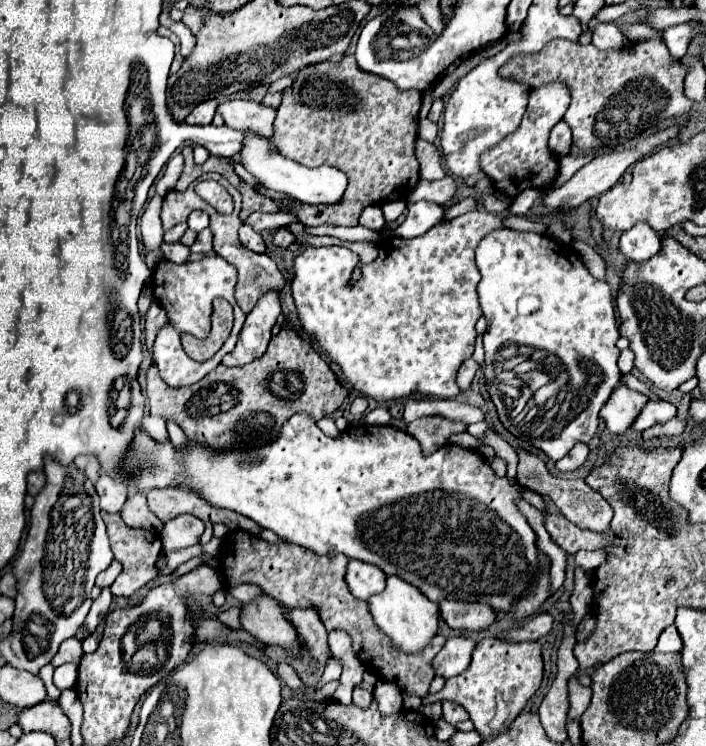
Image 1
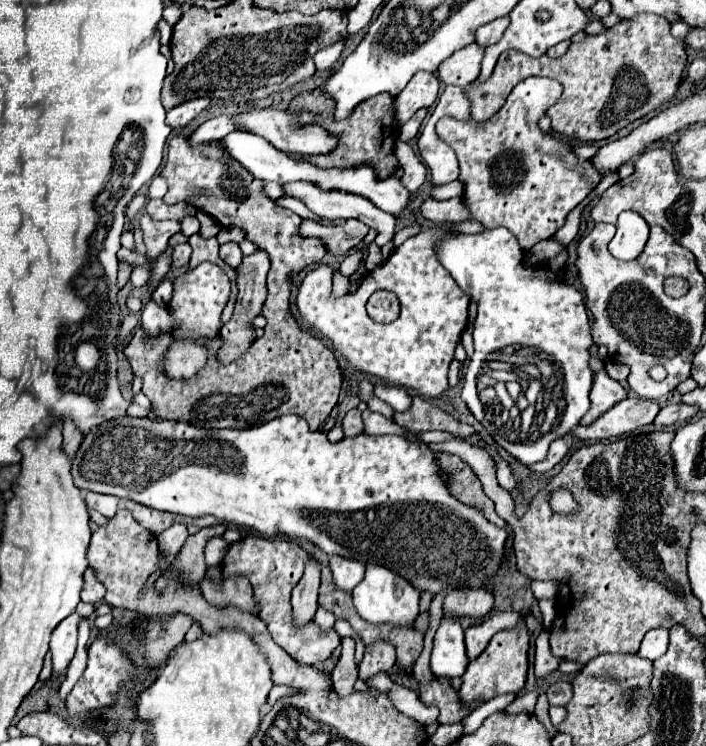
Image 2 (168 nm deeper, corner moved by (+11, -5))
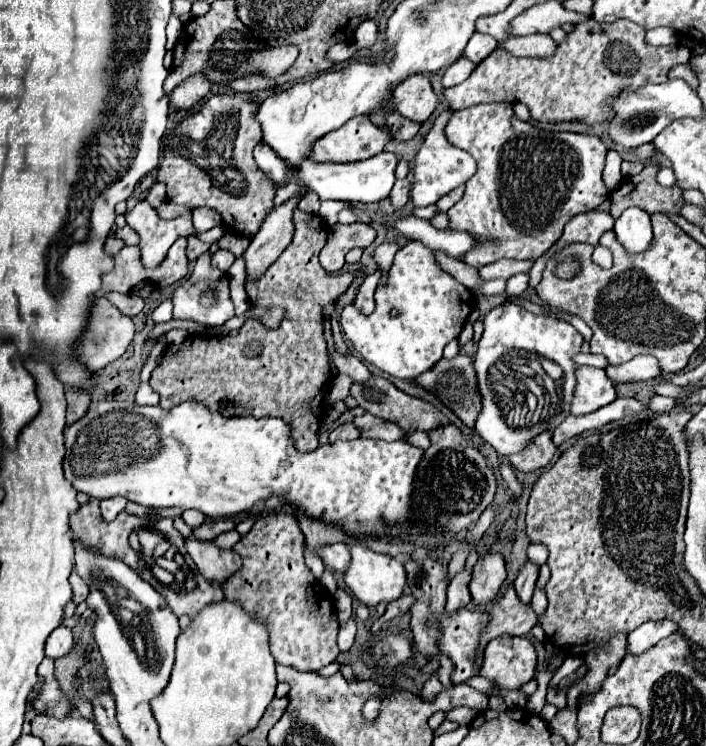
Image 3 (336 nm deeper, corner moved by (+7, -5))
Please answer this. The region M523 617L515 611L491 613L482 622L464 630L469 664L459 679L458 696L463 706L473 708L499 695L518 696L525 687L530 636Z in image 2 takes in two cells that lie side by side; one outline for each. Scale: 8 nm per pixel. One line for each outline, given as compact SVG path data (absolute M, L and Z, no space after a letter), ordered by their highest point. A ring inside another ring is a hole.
M515 611L491 613L482 622L464 630L467 658L479 657L496 633L516 628L524 621L523 617Z
M524 621L516 628L496 633L485 651L479 657L469 660L465 673L461 675L460 686L458 686L460 703L473 708L478 703L489 701L499 695L515 694L518 696L525 687L527 679L529 638Z

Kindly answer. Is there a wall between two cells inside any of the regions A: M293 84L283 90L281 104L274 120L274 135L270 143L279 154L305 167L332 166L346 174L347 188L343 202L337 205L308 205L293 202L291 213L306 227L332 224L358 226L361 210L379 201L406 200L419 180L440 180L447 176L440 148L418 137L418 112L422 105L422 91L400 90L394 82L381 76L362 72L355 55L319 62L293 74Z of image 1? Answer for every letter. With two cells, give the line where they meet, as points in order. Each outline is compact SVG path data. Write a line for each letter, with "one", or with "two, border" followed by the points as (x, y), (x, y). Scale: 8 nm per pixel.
A: two, border (418, 137), (414, 143), (414, 155), (421, 178)

